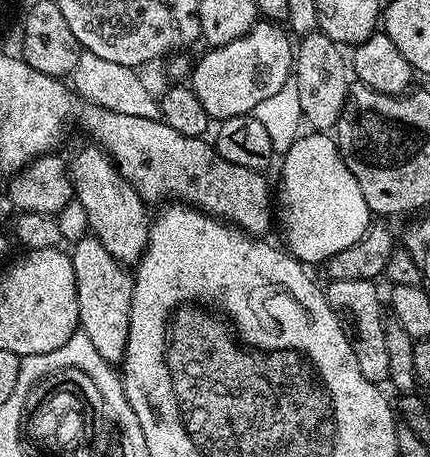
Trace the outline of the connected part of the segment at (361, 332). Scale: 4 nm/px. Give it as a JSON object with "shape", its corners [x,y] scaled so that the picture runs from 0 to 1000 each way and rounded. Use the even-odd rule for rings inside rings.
{"shape":[[[767,613],[756,619],[753,641],[763,665],[786,689],[795,720],[819,753],[828,799],[847,814],[847,832],[888,840],[905,829],[902,759],[893,746],[900,689],[893,685],[893,652],[879,646],[872,619],[863,613]],[[888,678],[891,687],[888,689]]]}

